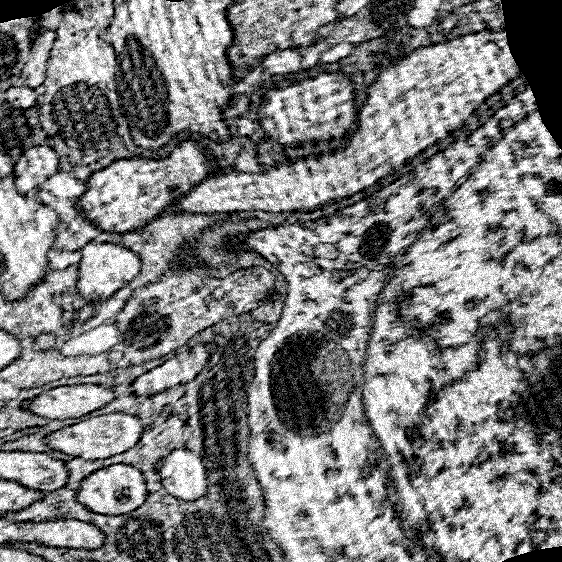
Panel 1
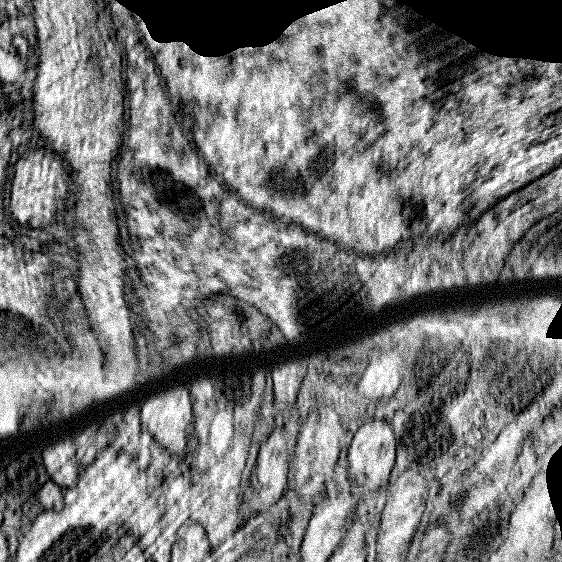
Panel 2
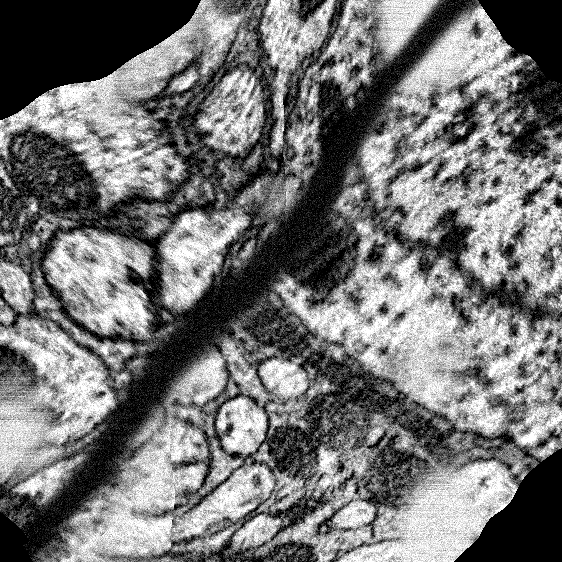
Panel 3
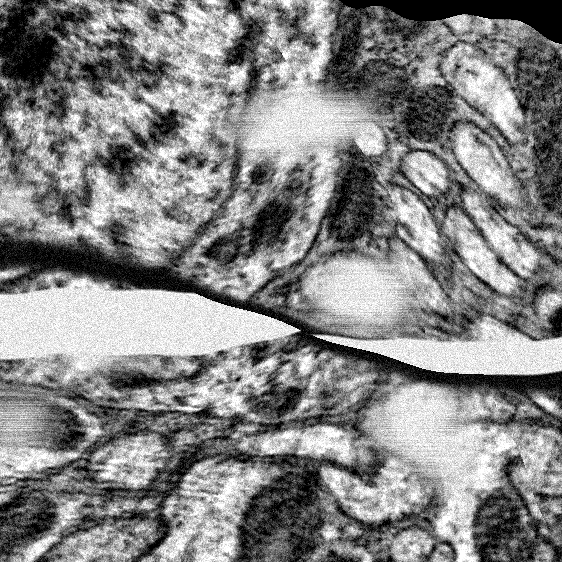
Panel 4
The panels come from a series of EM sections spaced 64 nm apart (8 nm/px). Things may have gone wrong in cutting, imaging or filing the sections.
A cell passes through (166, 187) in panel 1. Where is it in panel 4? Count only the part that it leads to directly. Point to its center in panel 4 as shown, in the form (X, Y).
(398, 489)

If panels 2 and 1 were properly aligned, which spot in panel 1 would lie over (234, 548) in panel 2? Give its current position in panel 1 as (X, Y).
(7, 393)

